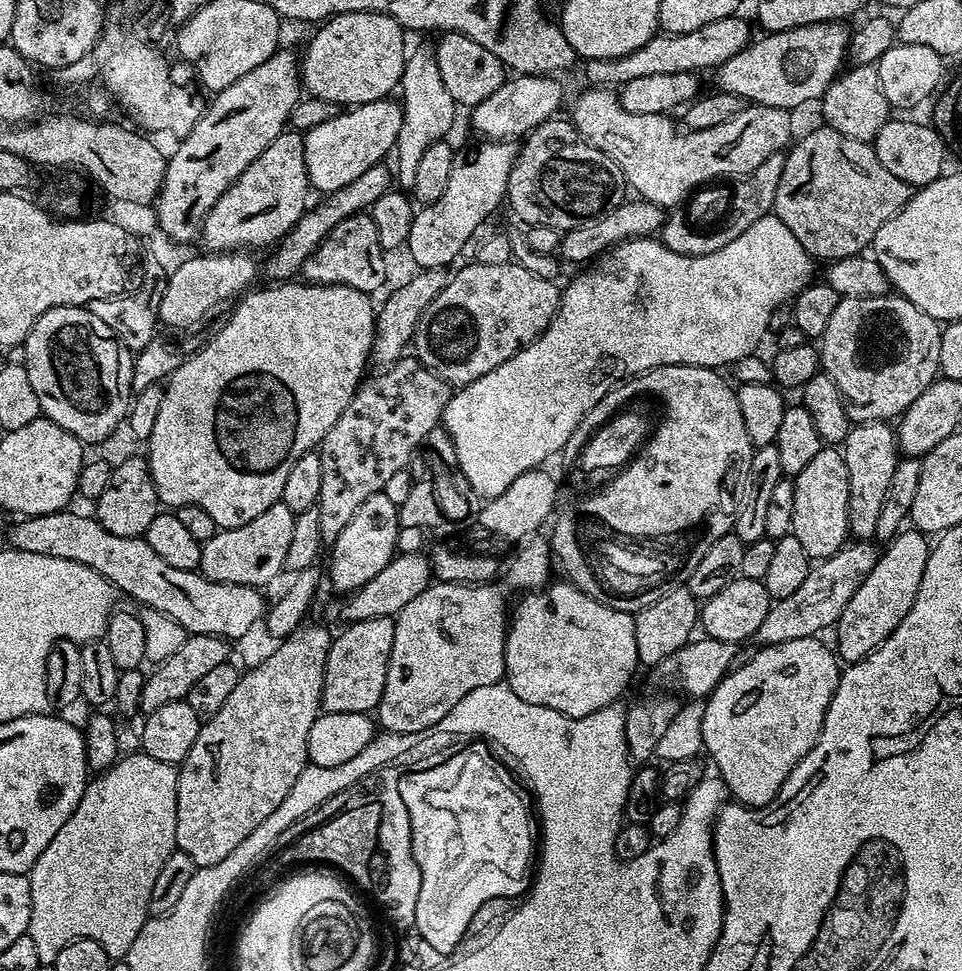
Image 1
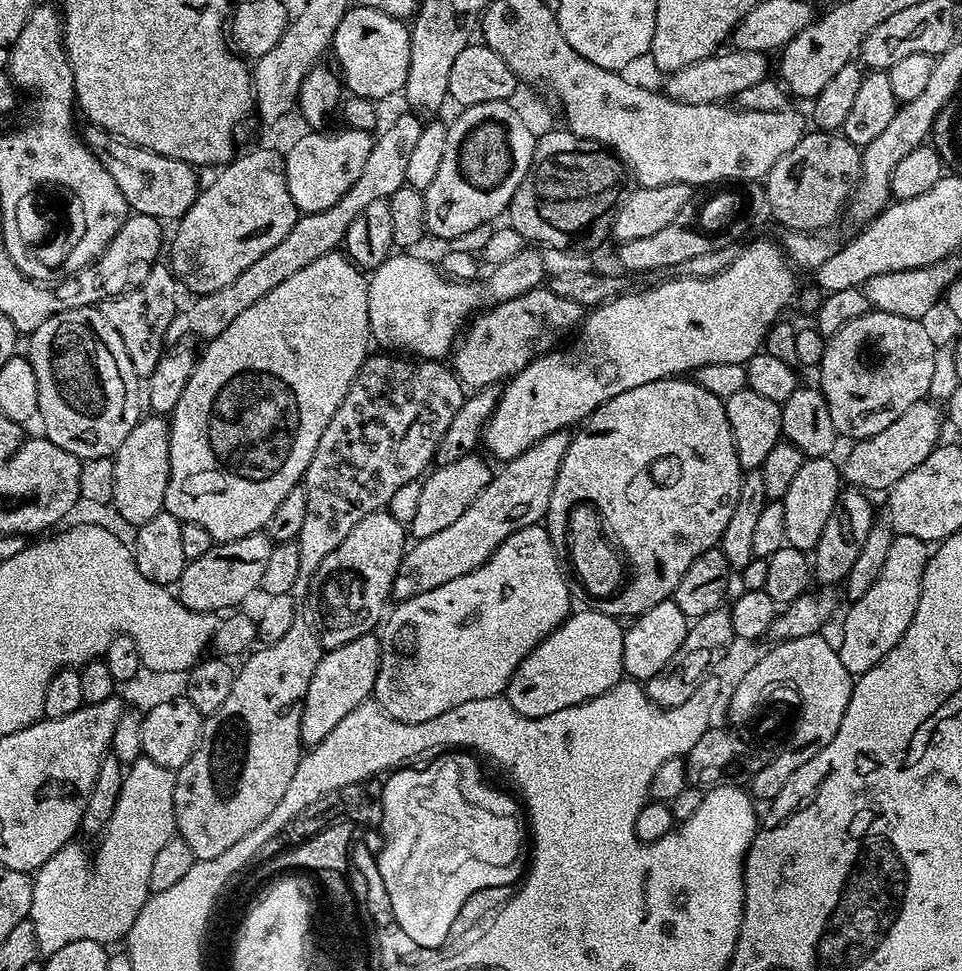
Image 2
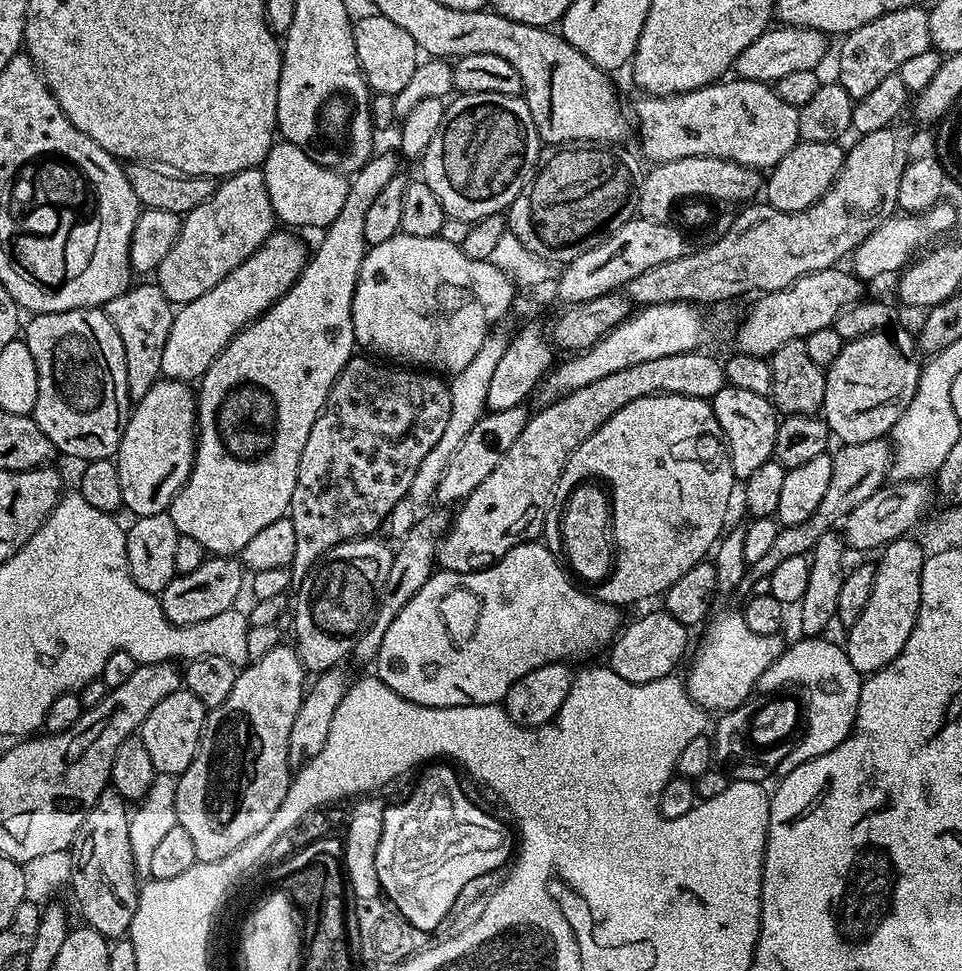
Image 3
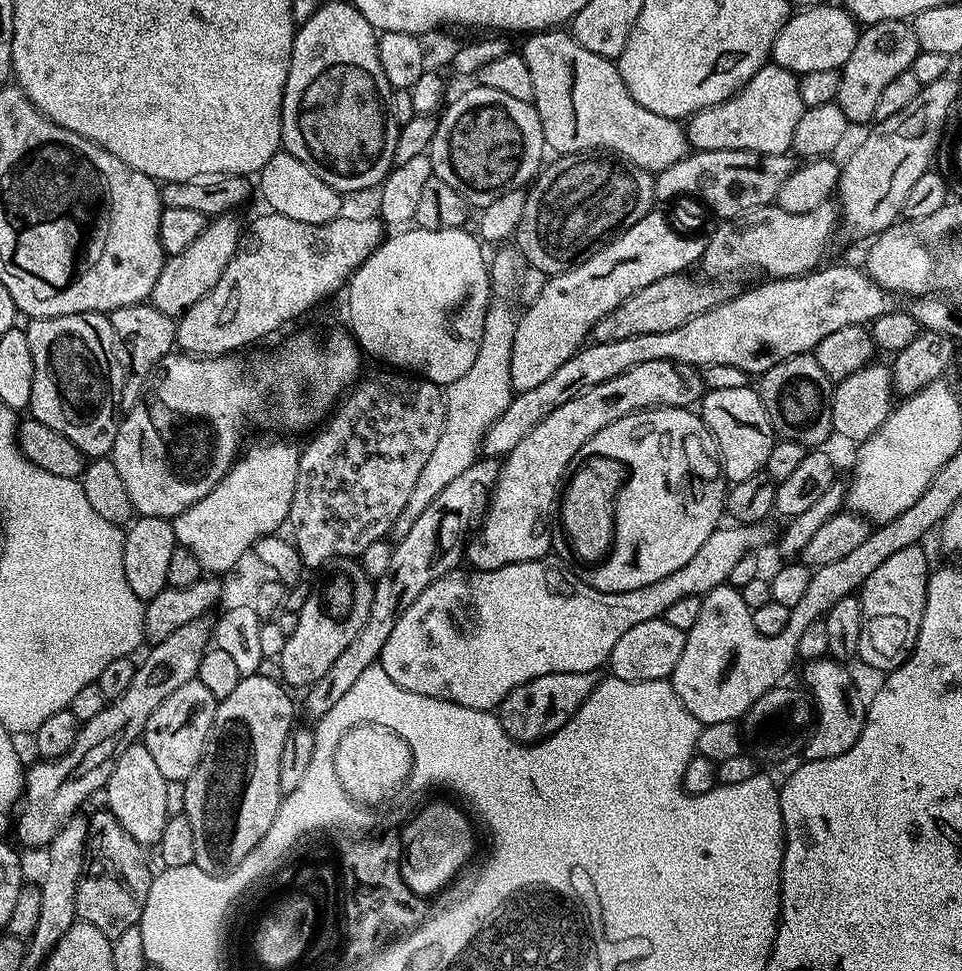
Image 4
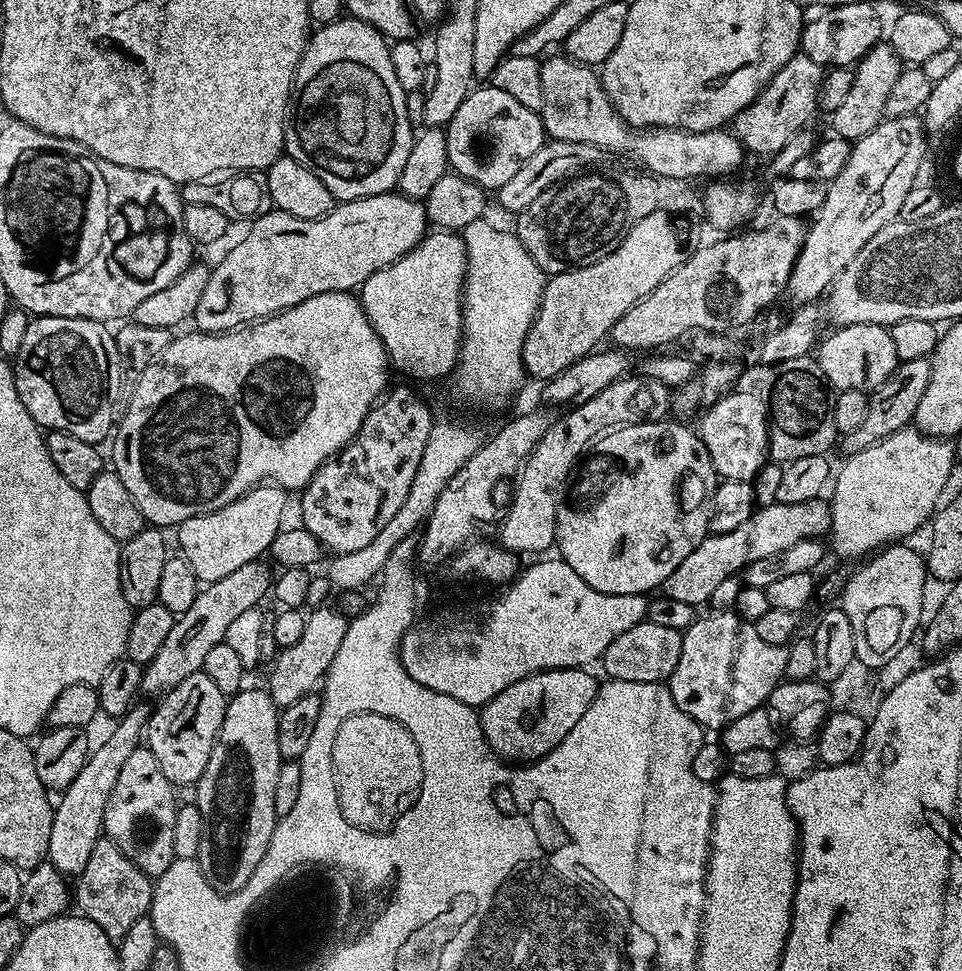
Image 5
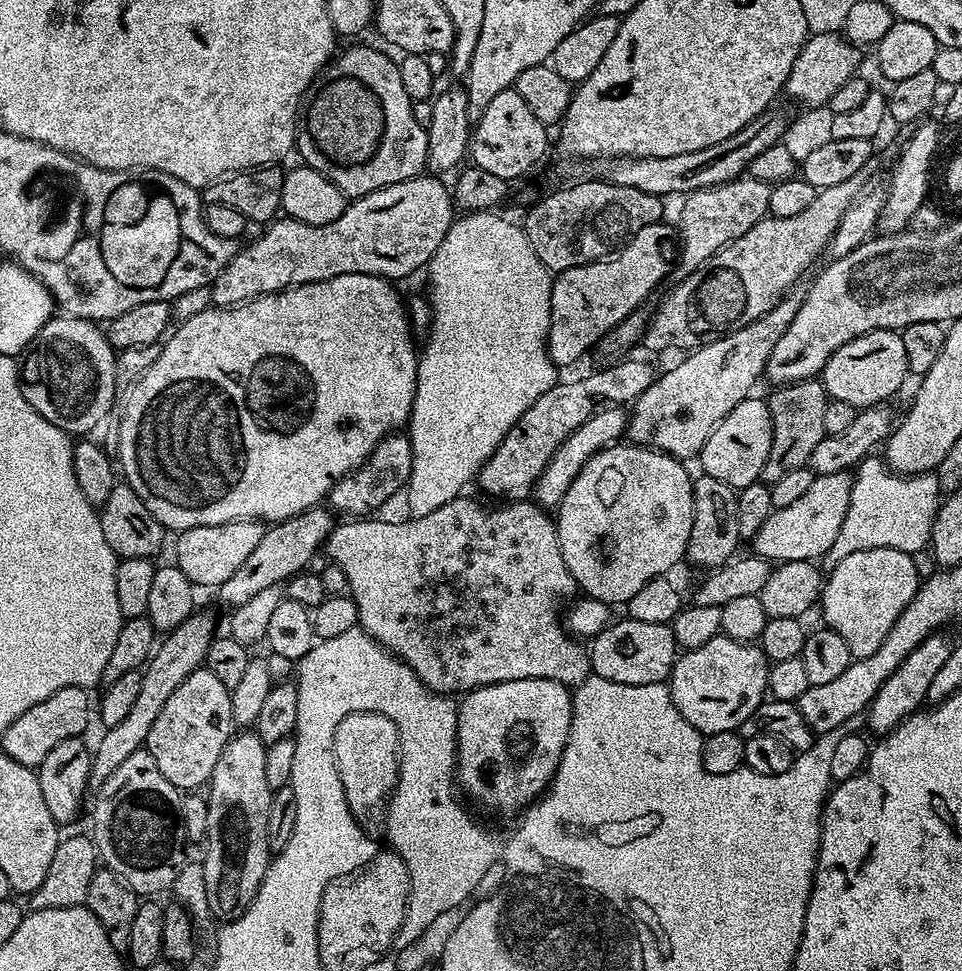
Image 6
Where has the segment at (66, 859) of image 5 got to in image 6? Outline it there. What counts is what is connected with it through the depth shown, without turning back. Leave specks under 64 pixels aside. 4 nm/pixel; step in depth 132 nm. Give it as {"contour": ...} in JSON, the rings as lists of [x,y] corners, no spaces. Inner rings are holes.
{"contour":[[[193,611],[182,626],[178,626],[173,632],[167,633],[155,645],[154,651],[142,672],[142,686],[138,690],[138,699],[134,701],[134,707],[130,709],[130,714],[118,722],[118,726],[107,729],[104,737],[94,744],[94,755],[92,758],[92,774],[90,777],[93,785],[99,786],[104,783],[130,754],[141,751],[148,743],[150,726],[154,726],[154,718],[162,714],[162,706],[166,706],[170,694],[190,678],[204,664],[206,654],[210,650],[212,641],[217,635],[216,620],[208,612]]]}

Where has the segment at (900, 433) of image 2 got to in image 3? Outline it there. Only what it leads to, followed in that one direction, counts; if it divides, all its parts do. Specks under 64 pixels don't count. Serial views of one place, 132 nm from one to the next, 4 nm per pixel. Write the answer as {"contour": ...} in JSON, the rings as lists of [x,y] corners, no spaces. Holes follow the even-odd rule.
{"contour":[[[881,438],[837,447],[837,452],[831,453],[832,469],[830,470],[830,486],[826,486],[826,498],[818,506],[812,520],[800,523],[796,527],[781,527],[769,552],[765,553],[765,557],[758,558],[757,562],[747,567],[742,581],[736,584],[734,594],[742,598],[741,600],[747,599],[752,593],[754,582],[758,582],[759,578],[768,577],[784,558],[809,553],[817,539],[835,525],[834,522],[843,521],[848,513],[854,511],[862,502],[866,502],[870,494],[879,492],[885,487],[887,480],[884,479],[887,478],[888,472],[890,476],[894,468],[894,448],[891,443],[888,445],[888,442],[887,439]]]}

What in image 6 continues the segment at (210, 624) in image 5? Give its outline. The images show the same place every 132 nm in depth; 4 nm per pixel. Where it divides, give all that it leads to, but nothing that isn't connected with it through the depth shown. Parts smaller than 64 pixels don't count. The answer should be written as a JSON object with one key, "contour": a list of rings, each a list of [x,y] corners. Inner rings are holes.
{"contour":[[[319,504],[288,520],[273,523],[264,531],[262,542],[254,546],[252,553],[246,557],[246,562],[242,562],[242,566],[238,566],[238,570],[234,570],[234,574],[220,584],[218,595],[221,602],[237,608],[242,606],[242,602],[250,602],[250,598],[254,598],[254,594],[259,594],[261,590],[283,585],[290,577],[305,571],[311,565],[308,563],[315,558],[316,552],[318,556],[328,541],[334,527],[331,515],[333,516],[333,513],[327,507]]]}

